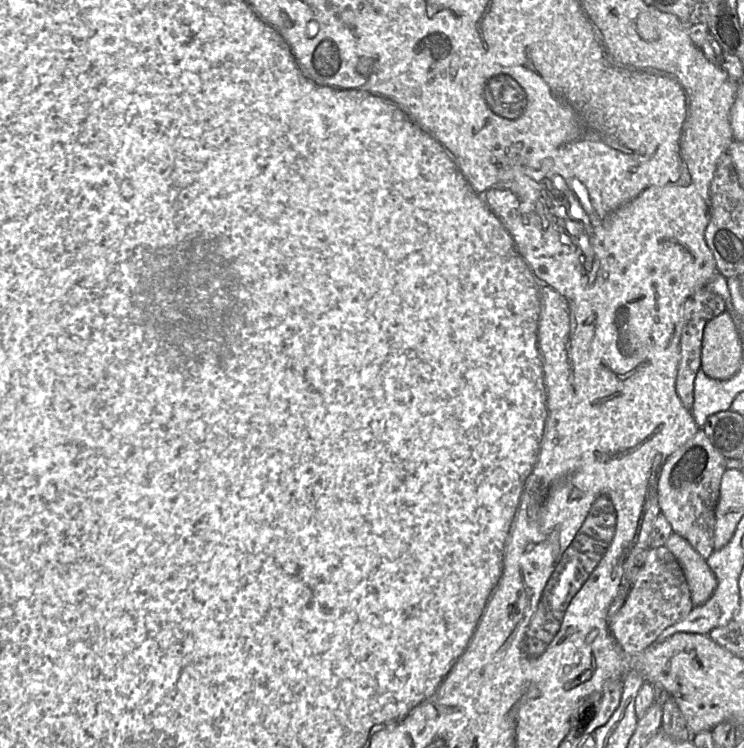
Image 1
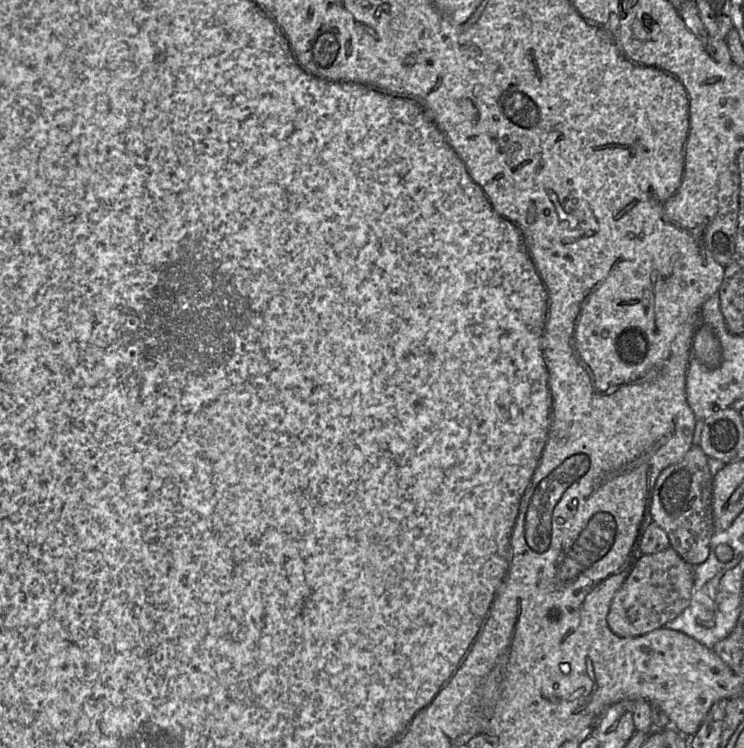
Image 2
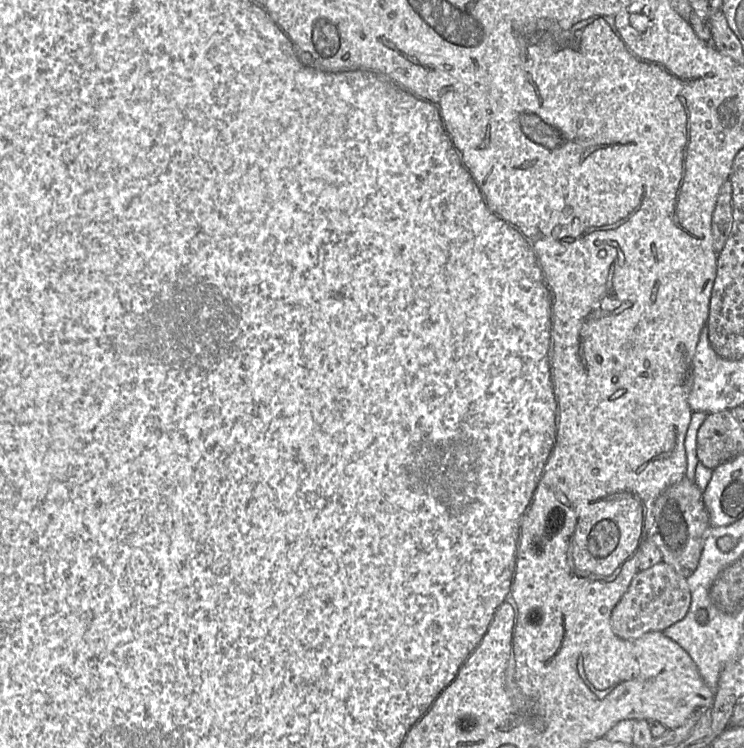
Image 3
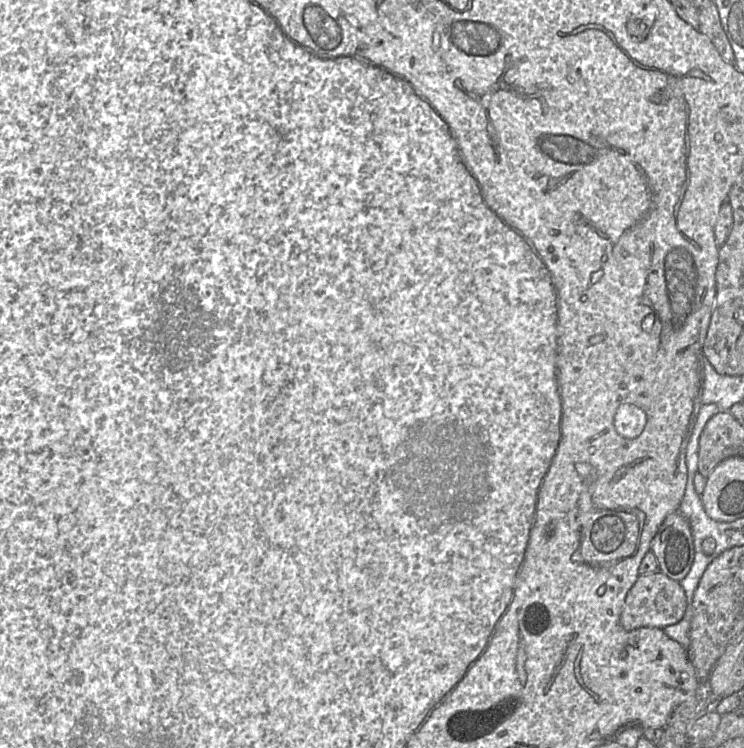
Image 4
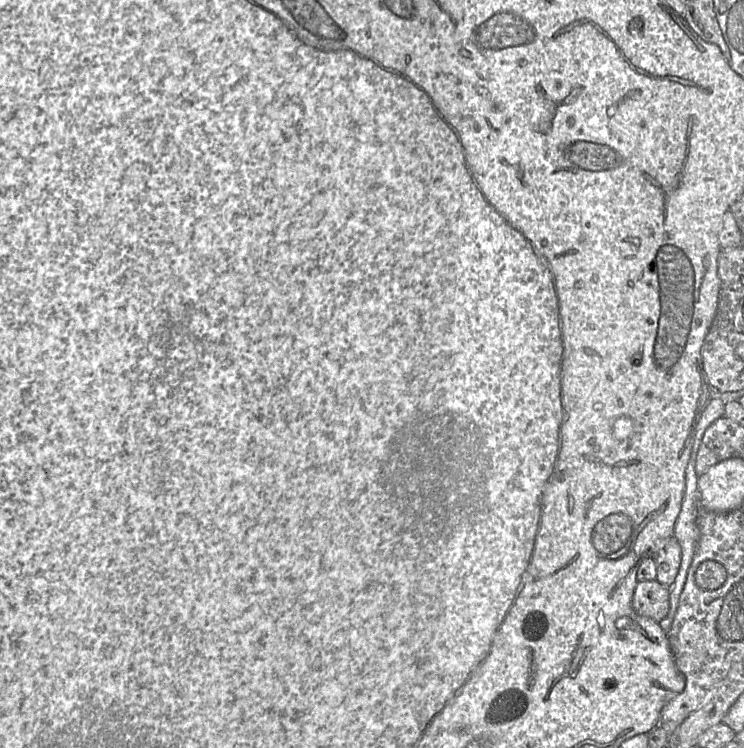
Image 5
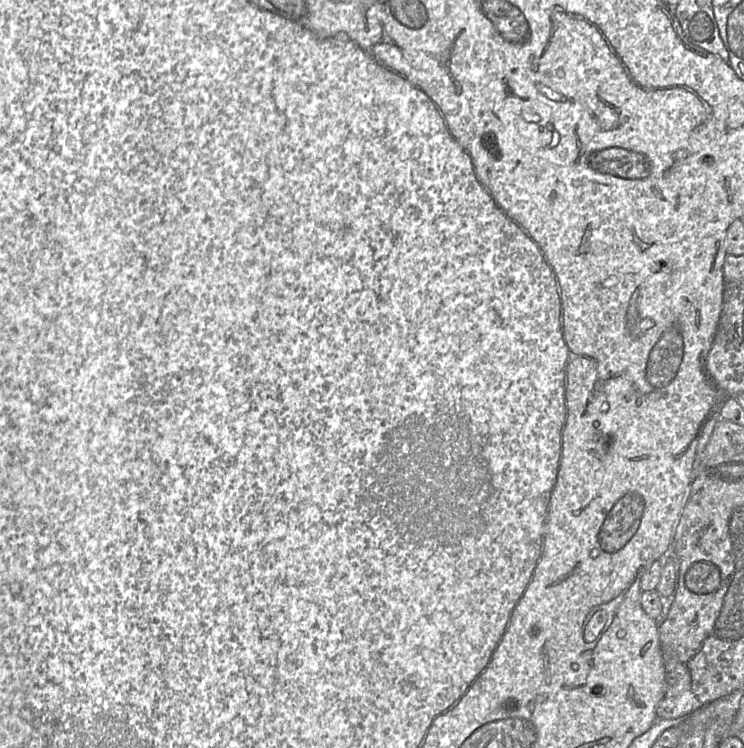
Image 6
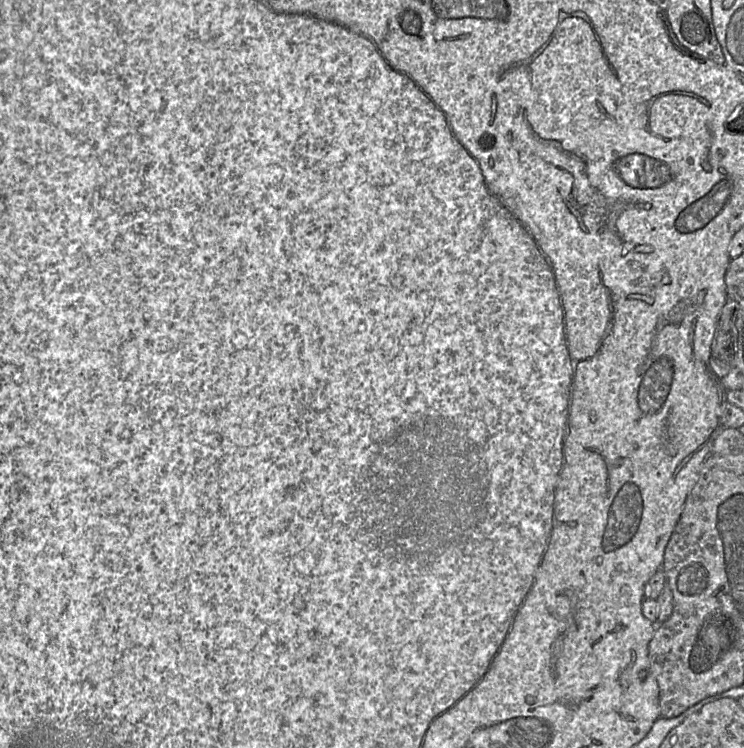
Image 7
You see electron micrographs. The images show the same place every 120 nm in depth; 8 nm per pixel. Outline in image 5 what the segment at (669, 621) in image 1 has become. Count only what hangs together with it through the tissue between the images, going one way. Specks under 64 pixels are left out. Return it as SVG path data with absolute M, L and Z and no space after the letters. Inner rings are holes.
M656 579L638 581L632 597L632 606L637 614L658 623L669 611L669 589Z

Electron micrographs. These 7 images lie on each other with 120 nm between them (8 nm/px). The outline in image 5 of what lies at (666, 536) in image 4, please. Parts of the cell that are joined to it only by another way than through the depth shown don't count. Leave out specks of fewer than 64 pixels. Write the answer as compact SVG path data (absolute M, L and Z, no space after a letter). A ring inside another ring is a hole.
M673 536L665 541L652 557L656 563L656 580L670 587L677 576L681 564L681 546Z

